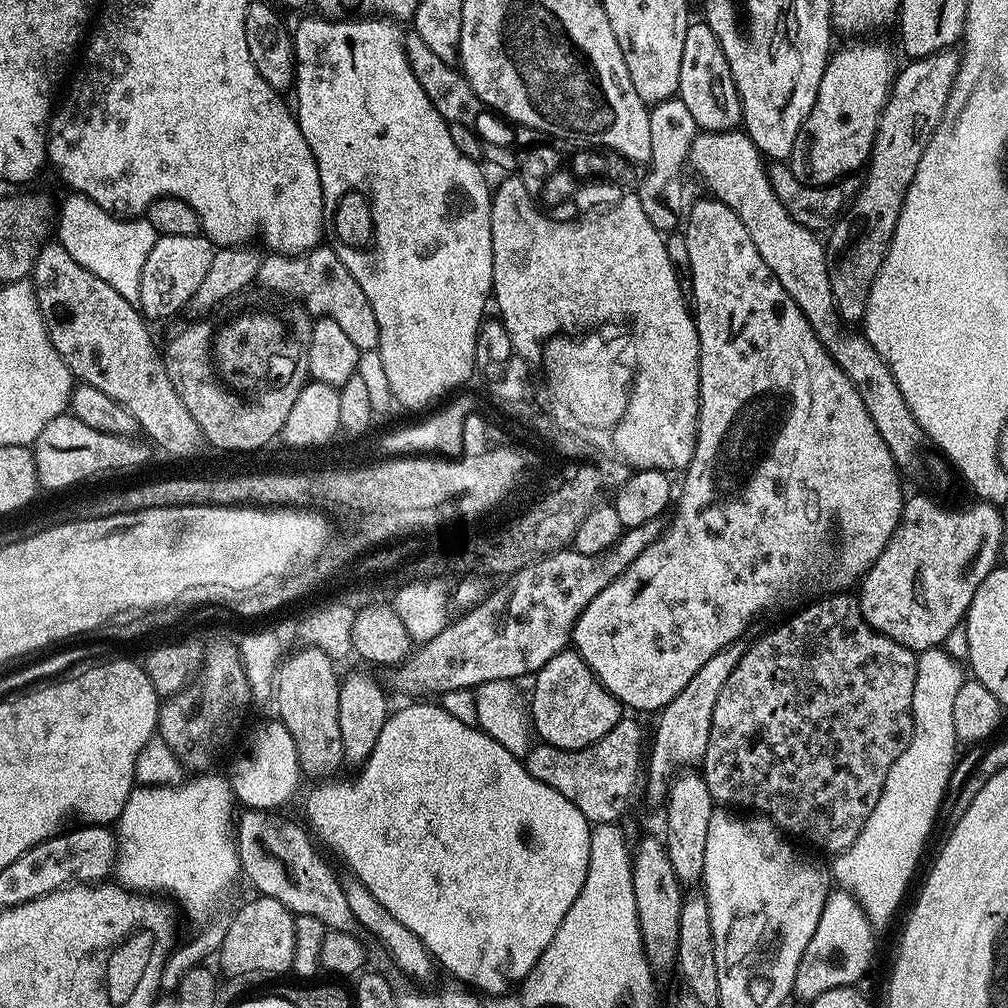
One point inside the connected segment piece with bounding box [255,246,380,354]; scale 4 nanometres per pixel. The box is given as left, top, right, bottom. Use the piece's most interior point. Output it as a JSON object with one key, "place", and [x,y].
{"place":[317,278]}

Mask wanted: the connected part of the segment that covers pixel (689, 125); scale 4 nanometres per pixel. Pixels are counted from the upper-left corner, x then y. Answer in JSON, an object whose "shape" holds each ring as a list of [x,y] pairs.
{"shape":[[[679,98],[664,100],[661,104],[651,105],[648,113],[650,118],[650,142],[652,158],[648,173],[644,176],[640,188],[635,189],[636,197],[642,202],[642,210],[650,223],[665,234],[671,234],[681,227],[686,216],[684,204],[684,180],[680,177],[680,167],[686,164],[686,157],[692,151],[692,142],[698,135],[694,117],[686,107],[686,102]]]}

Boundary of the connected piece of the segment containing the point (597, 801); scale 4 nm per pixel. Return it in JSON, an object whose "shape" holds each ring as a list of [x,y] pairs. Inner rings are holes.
{"shape":[[[622,718],[610,734],[577,752],[543,742],[533,743],[526,755],[526,767],[538,782],[558,790],[562,798],[570,798],[570,802],[574,802],[593,825],[611,824],[625,815],[628,799],[636,788],[636,775],[642,772],[640,728],[634,721]]]}

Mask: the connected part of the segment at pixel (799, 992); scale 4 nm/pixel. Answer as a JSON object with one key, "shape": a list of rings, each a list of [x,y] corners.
{"shape":[[[833,890],[828,893],[828,901],[822,910],[822,918],[818,918],[818,926],[814,929],[814,938],[810,938],[810,946],[806,946],[806,954],[802,954],[802,962],[798,962],[798,972],[794,974],[792,991],[795,999],[811,1002],[820,994],[835,987],[859,985],[864,971],[869,970],[873,963],[868,959],[869,940],[868,929],[863,922],[863,914],[855,900],[843,890]]]}

